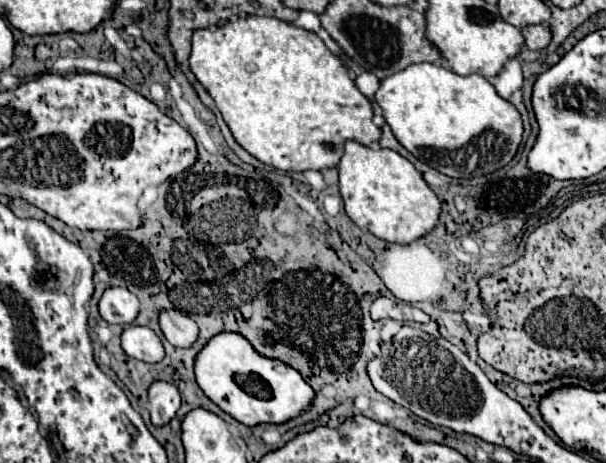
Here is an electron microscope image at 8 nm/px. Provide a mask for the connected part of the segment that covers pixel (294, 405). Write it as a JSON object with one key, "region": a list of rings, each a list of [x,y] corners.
{"region":[[[240,334],[214,336],[198,354],[194,372],[204,394],[234,420],[250,428],[288,422],[306,412],[314,400],[312,386],[292,366],[262,358]]]}

